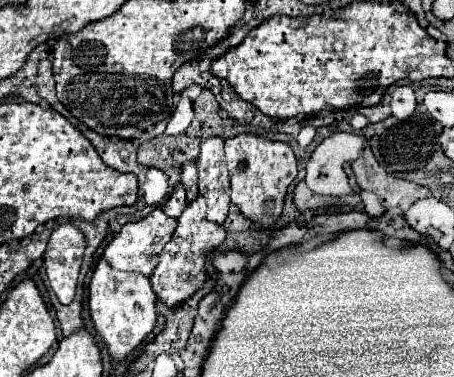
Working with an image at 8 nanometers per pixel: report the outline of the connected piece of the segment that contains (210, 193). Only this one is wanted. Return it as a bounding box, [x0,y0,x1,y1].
[198,138,230,224]

